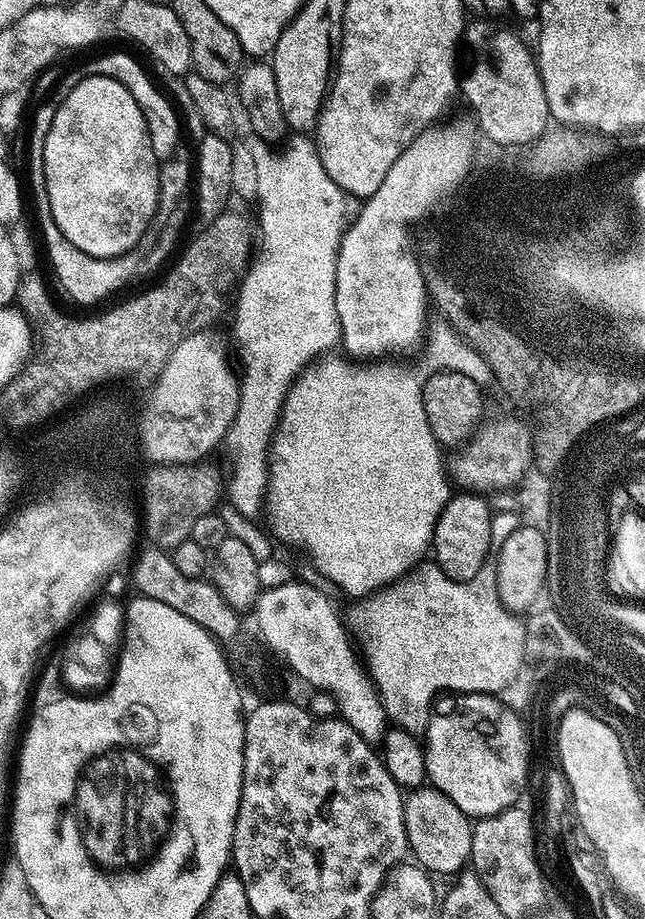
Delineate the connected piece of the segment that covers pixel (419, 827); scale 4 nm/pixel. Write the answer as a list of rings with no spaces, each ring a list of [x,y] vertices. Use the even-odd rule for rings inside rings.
[[[421,786],[405,795],[404,821],[411,855],[425,872],[451,877],[471,861],[473,821],[436,788]]]

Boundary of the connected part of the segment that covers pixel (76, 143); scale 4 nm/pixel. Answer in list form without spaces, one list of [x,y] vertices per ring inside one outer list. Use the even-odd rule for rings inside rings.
[[[87,75],[81,78],[78,86],[74,86],[74,90],[70,90],[70,94],[66,94],[66,98],[58,106],[58,110],[54,114],[54,122],[46,134],[46,142],[40,157],[44,163],[46,194],[50,194],[50,210],[54,214],[54,222],[58,222],[58,230],[62,230],[62,234],[66,234],[66,238],[70,238],[70,242],[74,242],[74,246],[78,246],[78,250],[91,256],[123,256],[131,253],[131,248],[140,239],[142,241],[145,239],[148,225],[151,224],[160,201],[161,161],[154,154],[154,149],[150,147],[150,134],[146,126],[146,118],[142,114],[138,102],[134,102],[134,94],[130,94],[130,90],[126,90],[126,86],[122,86],[122,82],[105,76]]]

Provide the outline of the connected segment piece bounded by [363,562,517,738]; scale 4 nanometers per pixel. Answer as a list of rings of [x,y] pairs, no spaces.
[[[424,562],[399,582],[365,599],[363,604],[367,673],[380,693],[389,721],[417,738],[427,733],[436,692],[463,694],[464,666],[476,666],[472,664],[476,662],[476,650],[488,650],[480,648],[480,640],[470,636],[470,620],[482,615],[486,618],[484,628],[478,630],[487,640],[486,646],[488,641],[513,641],[517,635],[517,620],[504,615],[496,604],[493,571],[489,566],[478,570],[474,578],[458,582],[451,580],[434,562]]]

